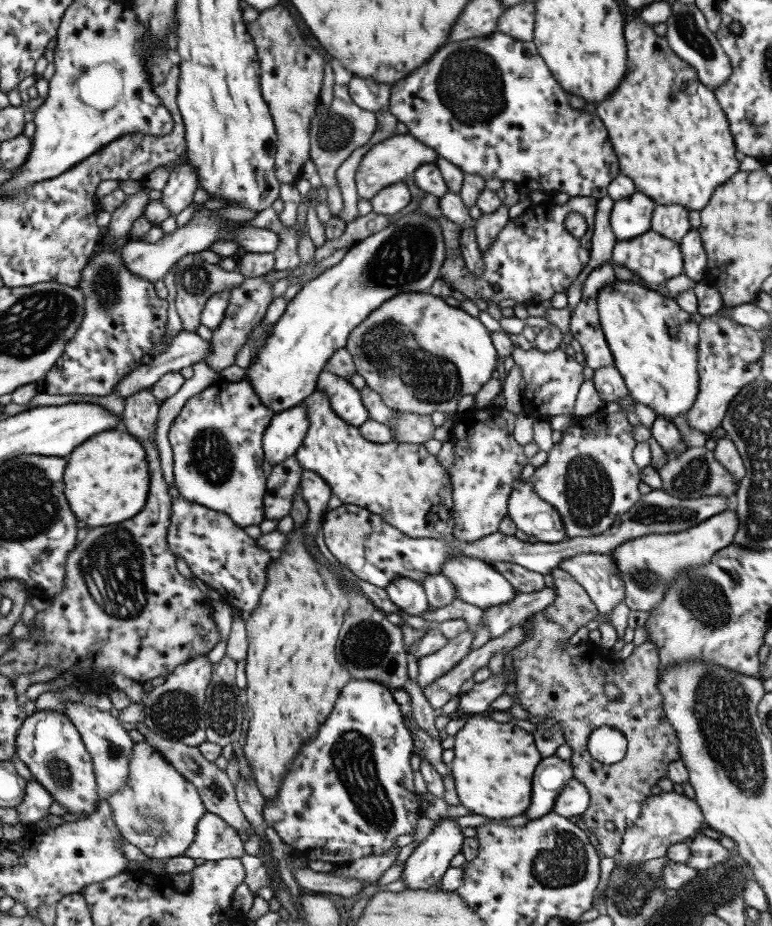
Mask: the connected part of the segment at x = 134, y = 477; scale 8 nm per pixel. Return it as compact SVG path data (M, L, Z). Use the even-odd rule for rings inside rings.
M128 431L95 434L68 455L64 484L72 512L90 528L123 523L146 506L150 472L144 445Z

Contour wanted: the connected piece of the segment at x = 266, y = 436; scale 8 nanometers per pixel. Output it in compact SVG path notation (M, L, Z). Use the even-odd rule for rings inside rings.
M304 403L277 412L266 427L262 439L265 459L270 462L270 466L278 466L289 456L295 455L308 429L308 411Z

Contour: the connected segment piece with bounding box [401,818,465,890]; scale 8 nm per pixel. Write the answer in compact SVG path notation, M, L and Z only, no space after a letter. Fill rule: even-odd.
M440 818L438 826L433 828L432 833L419 843L406 860L401 874L407 884L406 889L435 890L432 885L441 880L448 867L451 866L452 858L461 852L464 838L461 827L456 824L453 818Z

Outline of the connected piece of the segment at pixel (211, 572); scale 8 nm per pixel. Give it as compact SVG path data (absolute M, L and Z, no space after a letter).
M186 498L171 501L171 519L168 529L168 546L176 557L183 558L193 574L208 587L212 587L220 596L244 615L252 612L260 603L262 591L267 586L266 572L273 561L274 553L257 545L227 514L197 505Z

